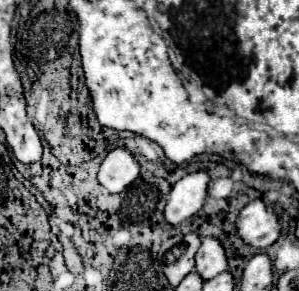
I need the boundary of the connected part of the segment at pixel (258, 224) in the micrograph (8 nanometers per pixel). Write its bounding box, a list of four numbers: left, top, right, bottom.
[236,200,280,248]

